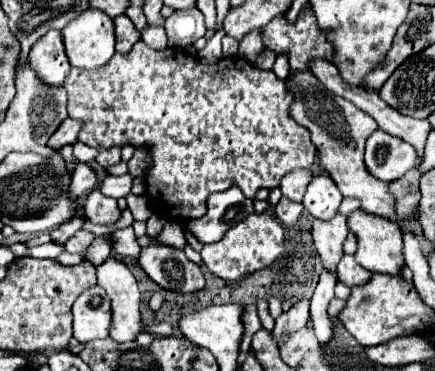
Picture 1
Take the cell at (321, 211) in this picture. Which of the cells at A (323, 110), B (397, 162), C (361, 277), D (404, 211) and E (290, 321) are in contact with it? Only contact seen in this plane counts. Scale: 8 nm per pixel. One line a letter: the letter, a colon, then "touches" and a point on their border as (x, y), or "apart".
A: touches (335, 185)
B: apart
C: apart
D: apart
E: apart

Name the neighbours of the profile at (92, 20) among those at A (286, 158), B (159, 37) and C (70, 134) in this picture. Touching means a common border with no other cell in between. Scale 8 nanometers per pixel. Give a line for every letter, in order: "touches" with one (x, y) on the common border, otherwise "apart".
A: touches (94, 69)
B: apart
C: apart

